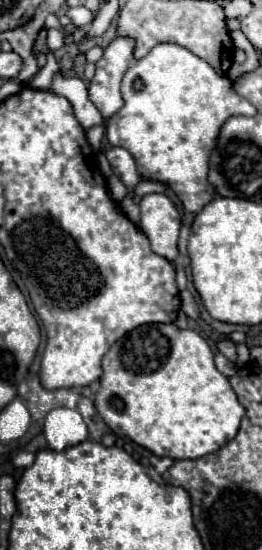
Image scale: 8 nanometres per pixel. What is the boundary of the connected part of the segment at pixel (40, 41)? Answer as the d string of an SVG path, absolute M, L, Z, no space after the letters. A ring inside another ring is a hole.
M43 26L37 34L37 40L33 44L33 54L49 54L49 46L47 46L47 28Z

